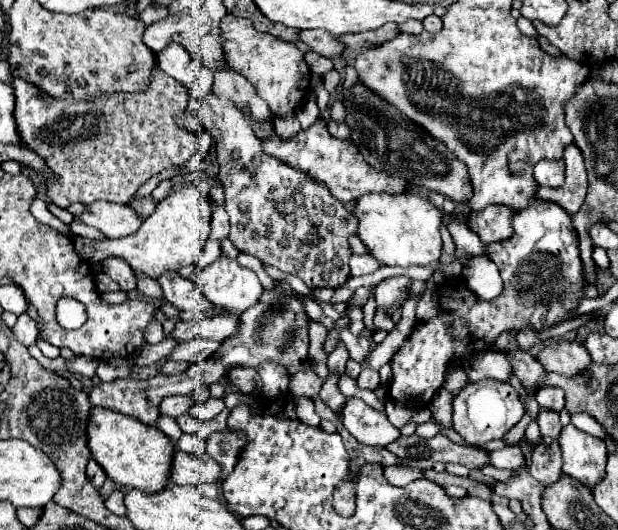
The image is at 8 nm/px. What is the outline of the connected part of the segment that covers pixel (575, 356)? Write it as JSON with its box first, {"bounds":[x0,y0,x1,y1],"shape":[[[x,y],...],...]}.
{"bounds":[534,341,592,377],"shape":[[[556,341],[536,349],[534,355],[542,363],[542,367],[546,367],[546,371],[554,371],[564,377],[586,373],[592,365],[592,359],[586,347],[576,341]]]}

